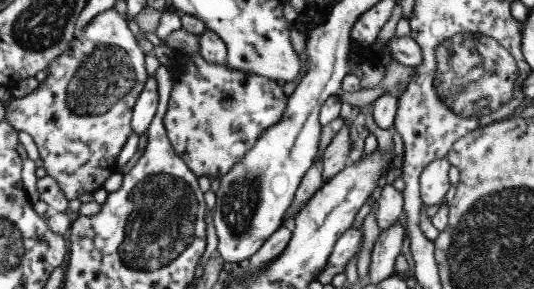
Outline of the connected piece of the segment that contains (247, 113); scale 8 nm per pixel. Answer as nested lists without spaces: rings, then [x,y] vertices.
[[[199,51],[185,56],[188,57],[188,65],[178,65],[178,77],[173,81],[163,124],[176,155],[186,162],[197,178],[220,179],[232,165],[242,161],[244,153],[256,145],[258,137],[270,125],[276,125],[282,119],[289,97],[284,93],[283,83],[276,80],[237,71],[226,63],[207,62]]]

